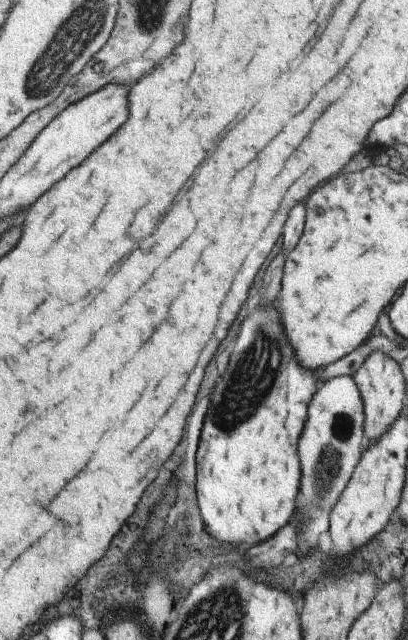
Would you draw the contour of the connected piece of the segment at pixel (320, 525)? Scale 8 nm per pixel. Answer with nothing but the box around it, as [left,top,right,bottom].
[289,376,363,560]

